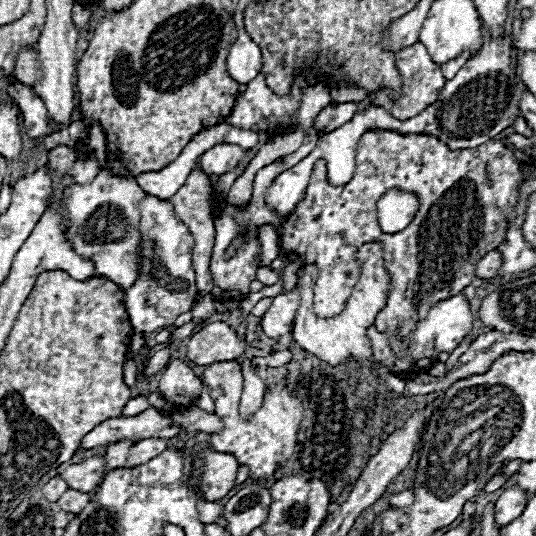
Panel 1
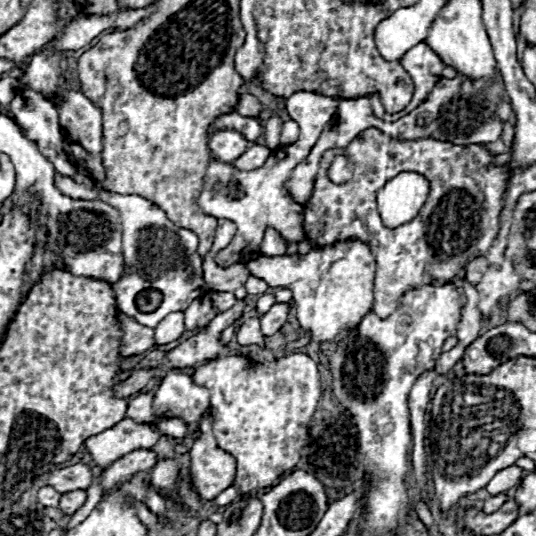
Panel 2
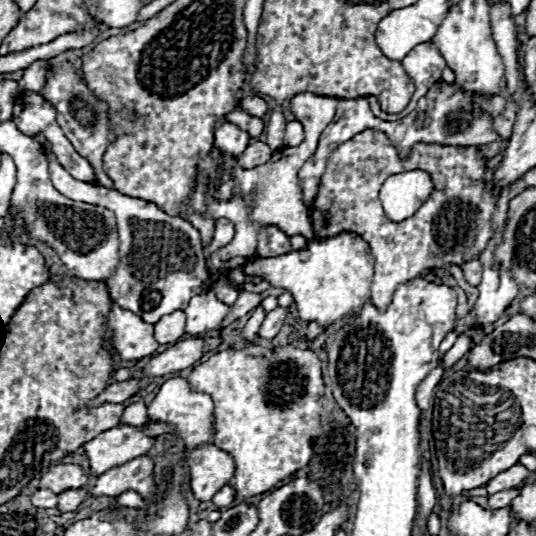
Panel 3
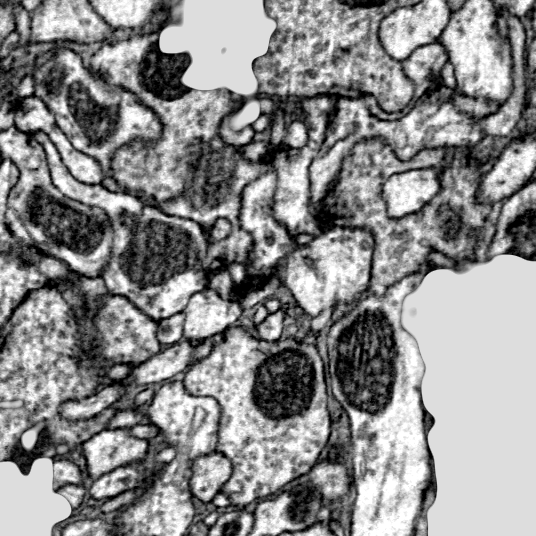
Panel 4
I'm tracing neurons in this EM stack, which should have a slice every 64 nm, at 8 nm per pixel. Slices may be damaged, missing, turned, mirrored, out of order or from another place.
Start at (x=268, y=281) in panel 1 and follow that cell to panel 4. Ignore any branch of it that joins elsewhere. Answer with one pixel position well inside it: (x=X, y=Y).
(x=335, y=270)

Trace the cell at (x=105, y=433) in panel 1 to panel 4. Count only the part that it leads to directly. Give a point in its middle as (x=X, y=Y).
(x=104, y=452)

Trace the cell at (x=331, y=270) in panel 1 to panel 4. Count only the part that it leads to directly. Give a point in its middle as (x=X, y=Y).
(x=451, y=224)

